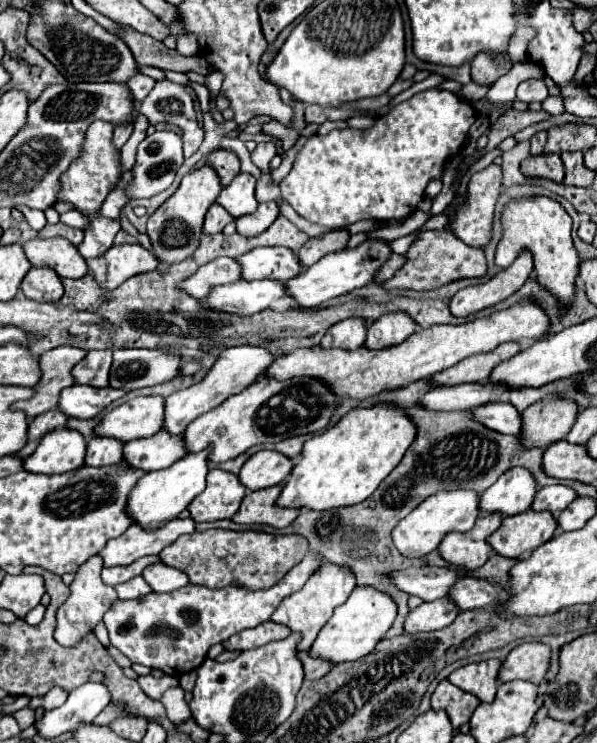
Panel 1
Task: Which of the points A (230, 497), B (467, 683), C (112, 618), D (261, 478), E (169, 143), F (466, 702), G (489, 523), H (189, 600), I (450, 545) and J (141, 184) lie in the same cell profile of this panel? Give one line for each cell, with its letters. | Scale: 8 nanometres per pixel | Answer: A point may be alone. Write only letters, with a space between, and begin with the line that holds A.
A
B
C H
D
E J
F
G I

